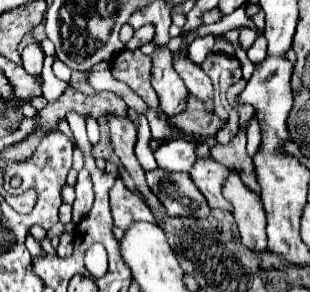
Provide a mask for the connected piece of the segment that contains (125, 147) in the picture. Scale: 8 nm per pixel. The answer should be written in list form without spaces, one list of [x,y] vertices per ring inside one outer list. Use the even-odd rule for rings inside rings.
[[[110,117],[108,125],[110,125],[110,141],[112,141],[112,147],[114,147],[114,153],[120,157],[122,165],[126,167],[126,171],[134,179],[140,195],[146,199],[156,223],[160,225],[160,219],[166,215],[166,209],[158,201],[158,197],[150,191],[150,187],[146,183],[146,171],[142,169],[142,165],[136,159],[136,153],[134,153],[136,127],[128,119],[120,119],[120,117]]]

